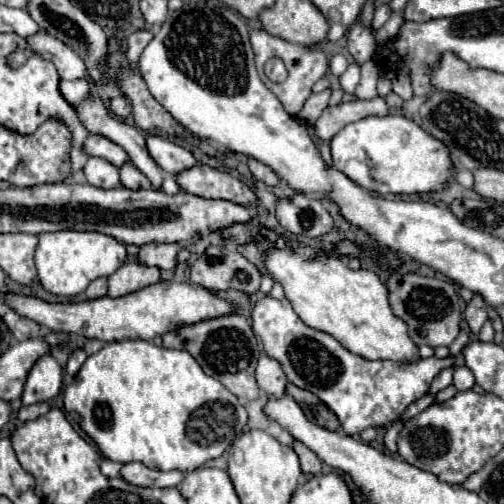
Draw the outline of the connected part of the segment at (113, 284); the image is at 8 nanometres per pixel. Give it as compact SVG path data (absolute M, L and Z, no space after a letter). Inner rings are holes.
M127 262L109 276L109 296L119 298L125 294L137 292L145 286L157 284L159 280L161 278L159 278L157 268L149 268L149 266L143 266L137 262Z

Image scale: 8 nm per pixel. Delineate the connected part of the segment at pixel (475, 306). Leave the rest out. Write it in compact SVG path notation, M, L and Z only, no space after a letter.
M473 296L473 300L467 304L467 310L465 310L465 320L471 328L471 334L479 334L481 326L485 324L485 320L489 318L487 314L487 304L481 300L481 296Z

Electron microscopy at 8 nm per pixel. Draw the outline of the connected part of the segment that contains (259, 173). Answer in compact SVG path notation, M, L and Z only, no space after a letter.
M249 158L249 170L251 170L251 174L255 176L255 180L261 180L261 182L265 182L265 184L269 184L269 186L275 186L277 182L279 182L279 178L277 178L277 174L269 168L269 166L265 166L265 164L261 164L259 160L255 160L255 158Z

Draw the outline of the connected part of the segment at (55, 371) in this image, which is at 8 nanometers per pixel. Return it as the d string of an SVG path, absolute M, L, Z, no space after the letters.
M43 354L27 374L21 402L23 406L47 402L61 392L63 370L51 354Z

